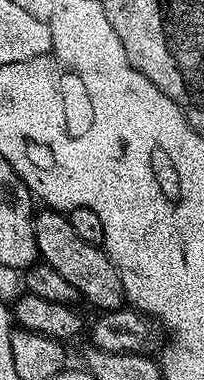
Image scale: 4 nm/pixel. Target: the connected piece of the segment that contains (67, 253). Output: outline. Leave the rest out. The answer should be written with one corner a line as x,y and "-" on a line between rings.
53,209
39,210
34,217
34,232
41,262
56,269
60,277
65,277
77,289
79,296
83,300
87,299
95,307
95,312
123,310
126,303
124,285
109,255
103,248
88,245
88,241
83,241
76,234
76,229
72,229
69,218
63,212

